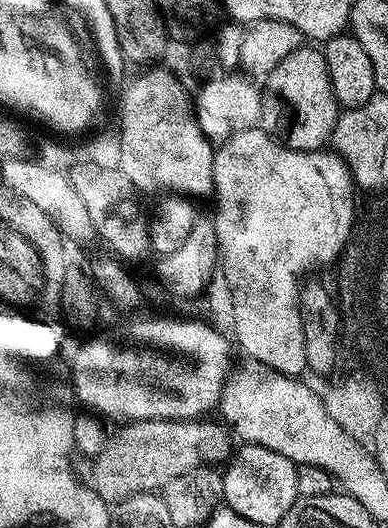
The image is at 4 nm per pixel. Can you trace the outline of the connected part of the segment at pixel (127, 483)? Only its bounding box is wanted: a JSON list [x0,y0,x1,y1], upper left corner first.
[89,419,235,507]

